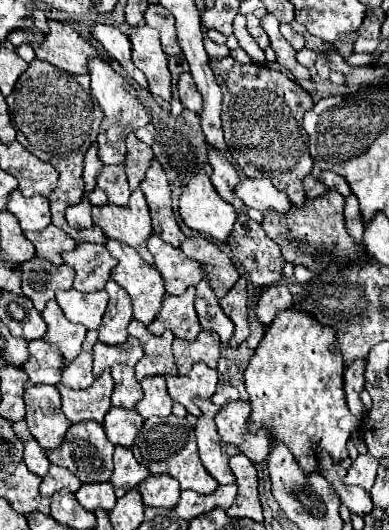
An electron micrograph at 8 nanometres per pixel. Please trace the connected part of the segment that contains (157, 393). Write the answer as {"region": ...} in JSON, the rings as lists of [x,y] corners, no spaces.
{"region":[[[147,377],[141,383],[145,395],[143,399],[137,403],[137,411],[141,413],[143,419],[149,417],[169,417],[171,409],[173,409],[173,401],[167,393],[165,387],[165,377]]]}

